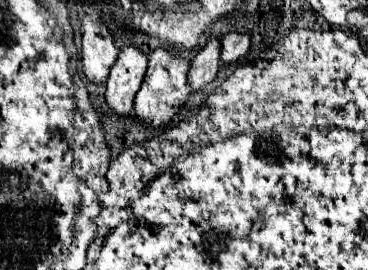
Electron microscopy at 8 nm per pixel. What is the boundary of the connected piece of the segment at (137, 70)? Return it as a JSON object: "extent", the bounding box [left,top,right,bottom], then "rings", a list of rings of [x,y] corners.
{"extent":[106,46,148,118],"rings":[[[126,46],[108,80],[106,80],[106,102],[118,118],[126,118],[134,110],[134,96],[144,80],[148,58],[134,46]]]}

